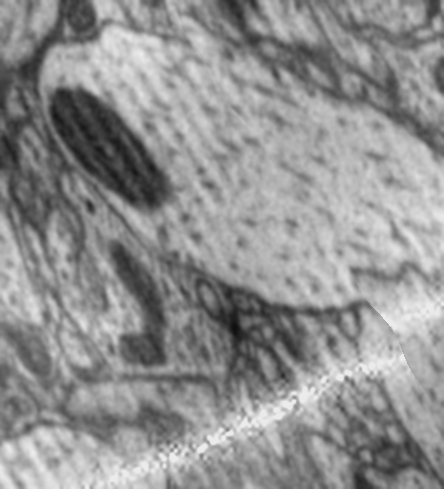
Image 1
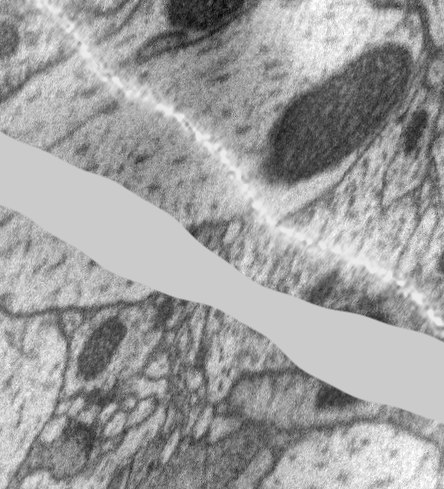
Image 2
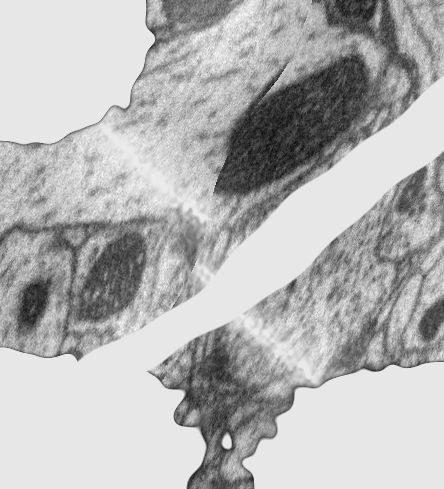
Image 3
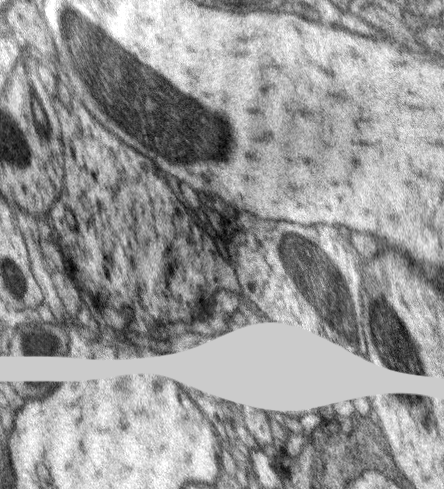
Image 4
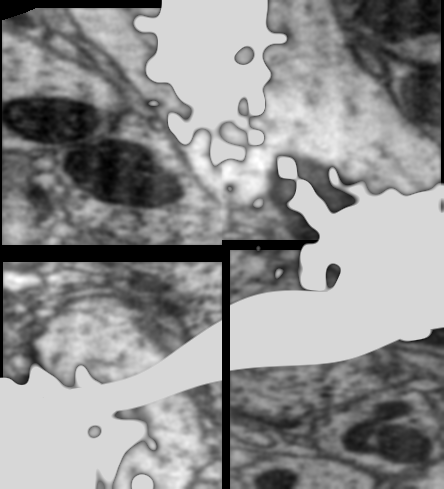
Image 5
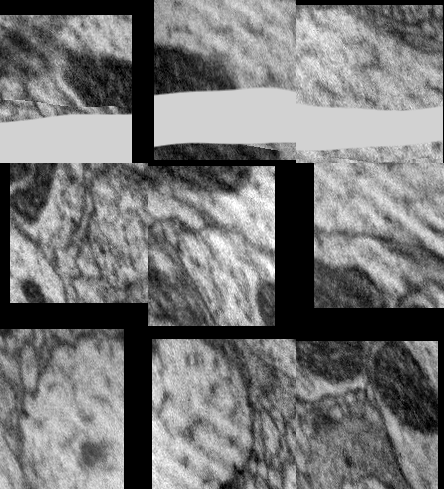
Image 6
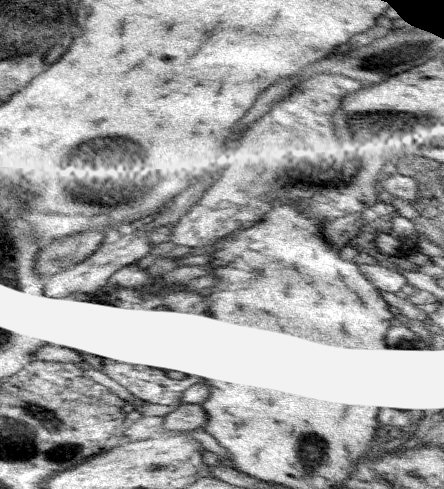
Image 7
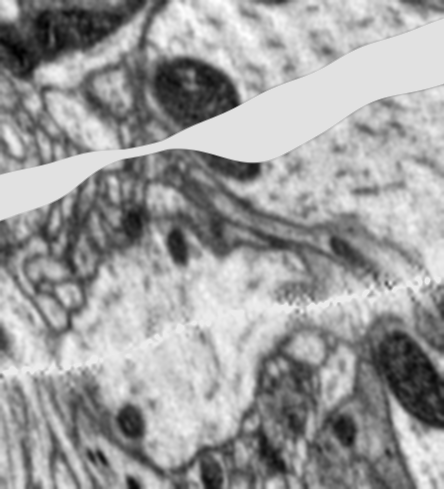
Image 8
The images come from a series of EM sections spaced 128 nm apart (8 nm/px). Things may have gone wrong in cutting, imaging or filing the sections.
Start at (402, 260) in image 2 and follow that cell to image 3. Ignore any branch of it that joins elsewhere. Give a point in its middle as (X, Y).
(406, 298)

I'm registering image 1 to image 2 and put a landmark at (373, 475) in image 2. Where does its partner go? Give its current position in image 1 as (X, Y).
(52, 472)

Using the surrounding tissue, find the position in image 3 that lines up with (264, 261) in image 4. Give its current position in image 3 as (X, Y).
(171, 261)

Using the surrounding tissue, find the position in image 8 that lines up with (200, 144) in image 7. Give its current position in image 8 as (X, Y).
(288, 222)

